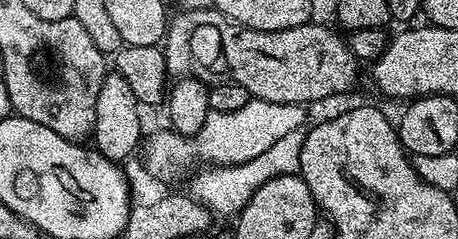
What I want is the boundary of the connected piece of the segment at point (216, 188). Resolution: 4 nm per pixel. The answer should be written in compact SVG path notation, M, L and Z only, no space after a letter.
M304 128L284 132L278 142L270 142L270 146L263 154L250 158L250 162L241 164L222 164L208 166L192 180L190 195L206 205L217 217L239 214L250 202L250 198L270 178L279 176L294 176L300 171L300 151L304 145L306 132Z

